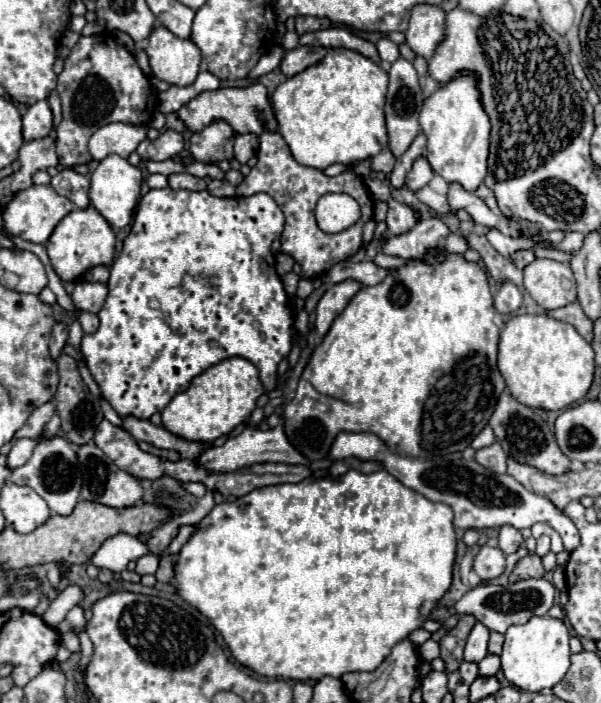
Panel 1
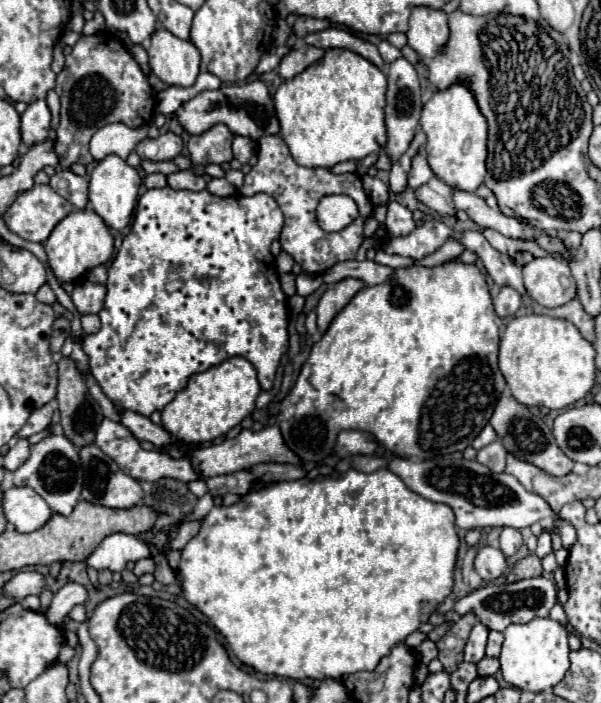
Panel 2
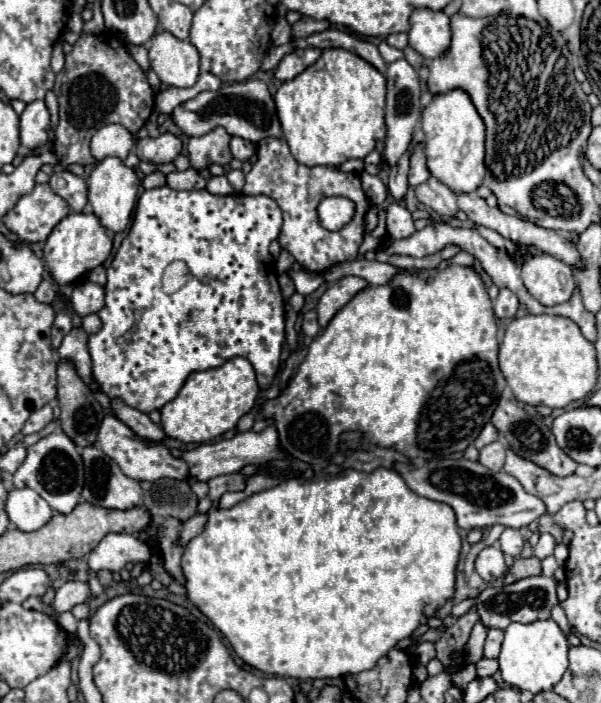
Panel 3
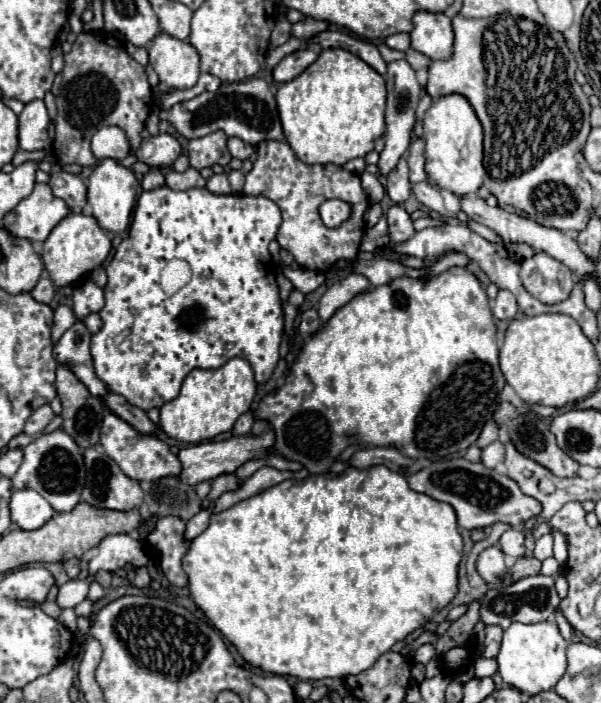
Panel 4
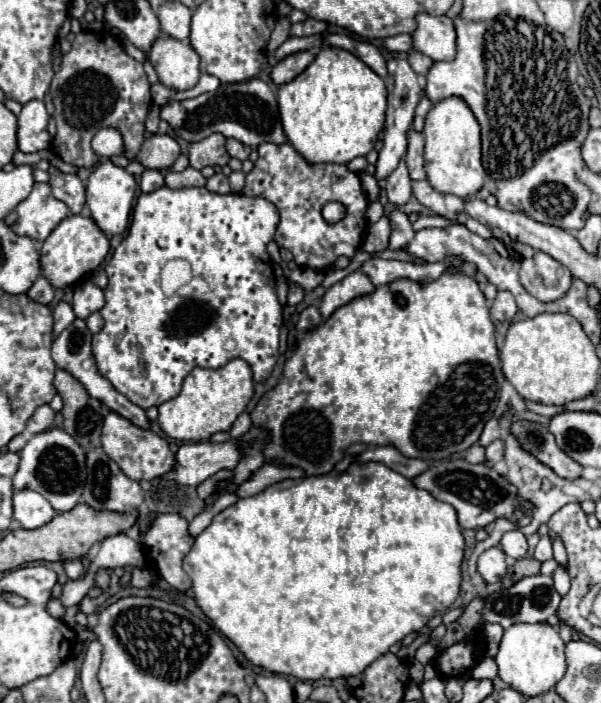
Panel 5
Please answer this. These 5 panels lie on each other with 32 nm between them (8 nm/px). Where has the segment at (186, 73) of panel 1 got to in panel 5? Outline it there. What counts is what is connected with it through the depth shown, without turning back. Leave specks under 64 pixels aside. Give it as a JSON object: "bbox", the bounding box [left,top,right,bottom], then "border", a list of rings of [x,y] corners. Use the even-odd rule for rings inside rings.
{"bbox":[150,38,200,92],"border":[[[158,38],[150,48],[150,62],[160,82],[176,92],[194,88],[200,78],[200,58],[188,42]]]}

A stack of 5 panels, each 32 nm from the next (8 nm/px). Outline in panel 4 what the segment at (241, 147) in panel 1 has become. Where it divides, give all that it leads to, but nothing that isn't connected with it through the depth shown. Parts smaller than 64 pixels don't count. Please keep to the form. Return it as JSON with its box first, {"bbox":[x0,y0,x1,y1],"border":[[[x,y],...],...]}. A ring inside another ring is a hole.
{"bbox":[228,138,254,160],"border":[[[228,138],[228,150],[238,160],[246,160],[254,152],[254,148],[250,144],[244,144],[242,140],[236,140],[236,138]]]}

